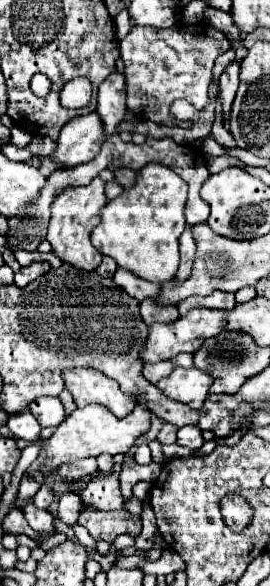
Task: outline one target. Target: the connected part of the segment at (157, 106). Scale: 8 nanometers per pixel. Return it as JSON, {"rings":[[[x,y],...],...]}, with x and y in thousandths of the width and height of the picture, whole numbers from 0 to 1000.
{"rings":[[[659,39],[630,49],[570,49],[544,44],[489,44],[481,55],[444,73],[444,94],[467,111],[467,183],[585,213],[659,213],[704,220],[704,206],[659,206],[630,193],[644,169],[689,169],[726,186],[756,186],[770,169],[763,155],[785,138],[793,104],[852,84],[844,63],[793,49],[785,43],[748,39],[748,53],[726,53],[726,43]]]}

